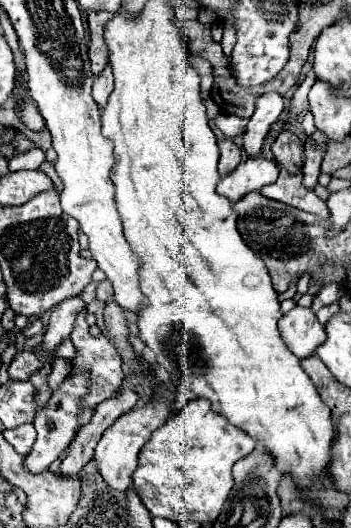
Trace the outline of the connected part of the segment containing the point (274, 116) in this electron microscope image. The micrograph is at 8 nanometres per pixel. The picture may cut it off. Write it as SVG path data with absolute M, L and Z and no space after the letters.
M266 92L264 96L258 98L256 102L256 112L250 118L250 124L244 134L244 152L246 154L256 154L260 152L262 140L266 138L270 126L278 120L278 116L284 110L284 96L278 92Z

